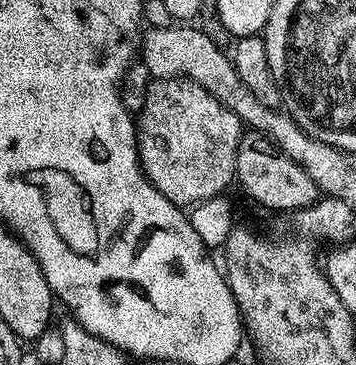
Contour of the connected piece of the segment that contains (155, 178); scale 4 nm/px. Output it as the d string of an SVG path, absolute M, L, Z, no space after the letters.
M189 80L157 81L138 114L136 145L144 174L181 208L221 197L236 176L242 141L240 118L206 88Z

